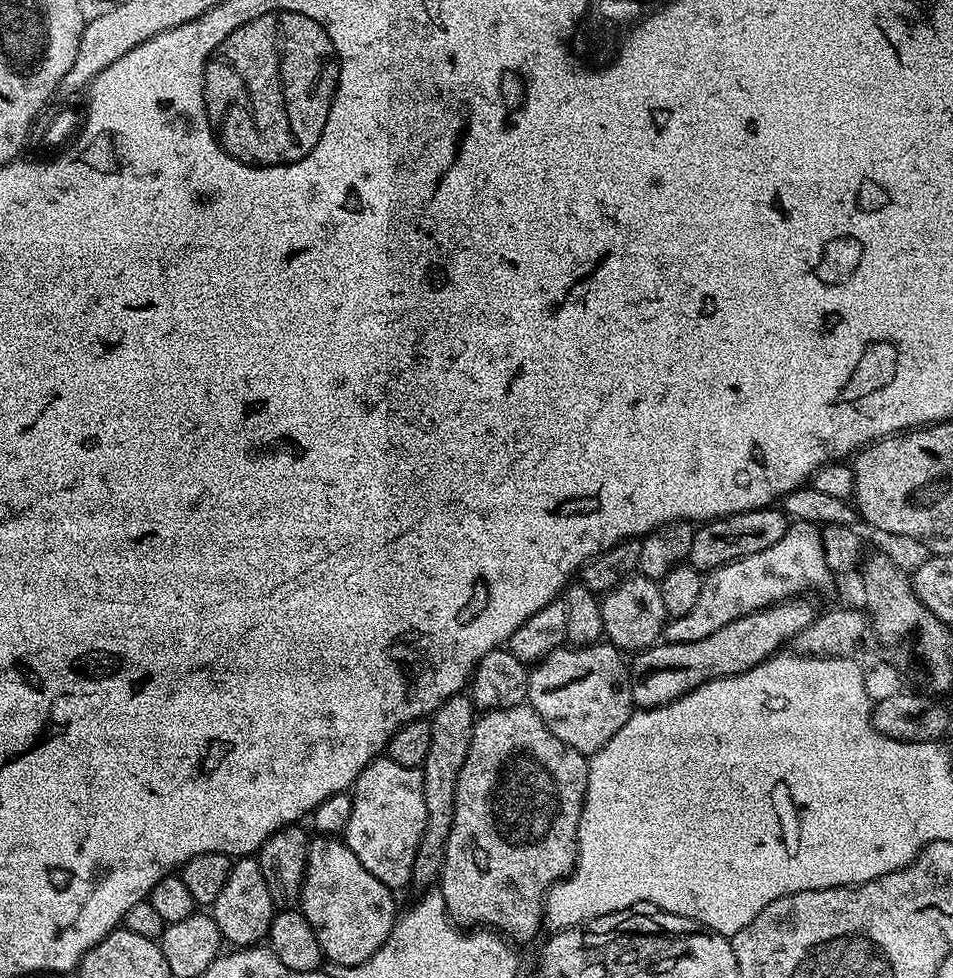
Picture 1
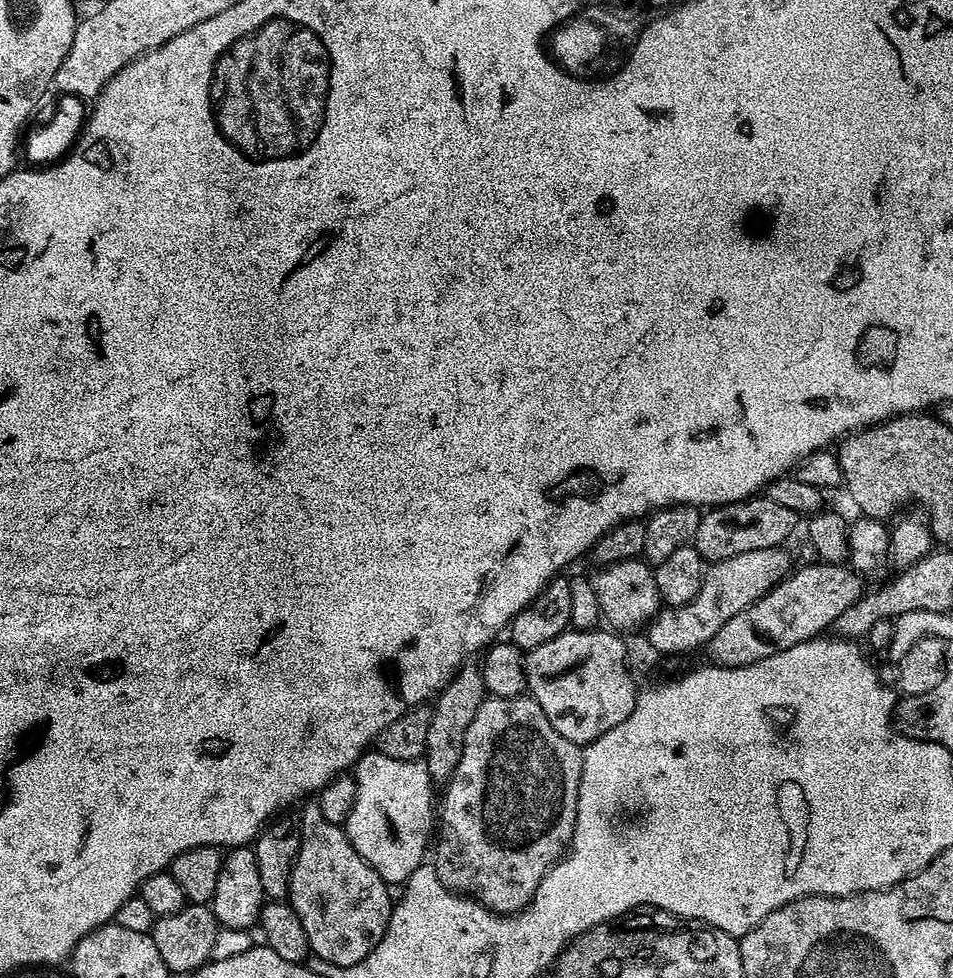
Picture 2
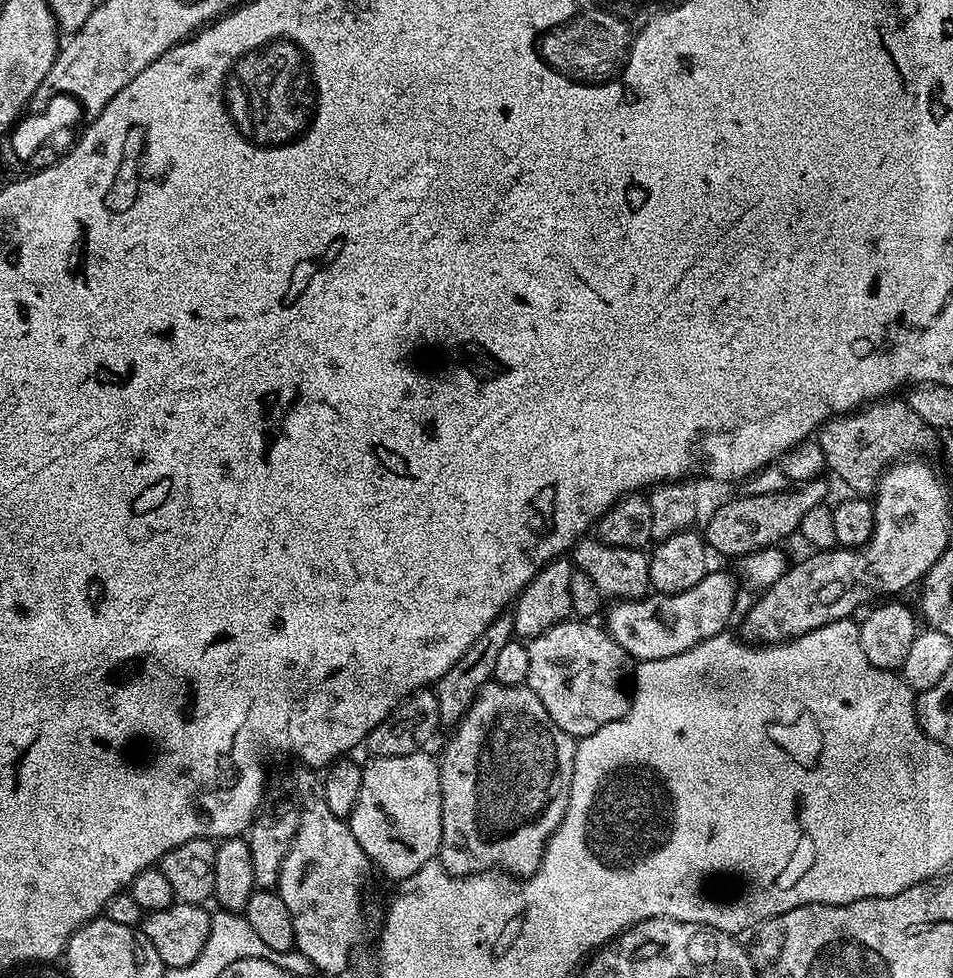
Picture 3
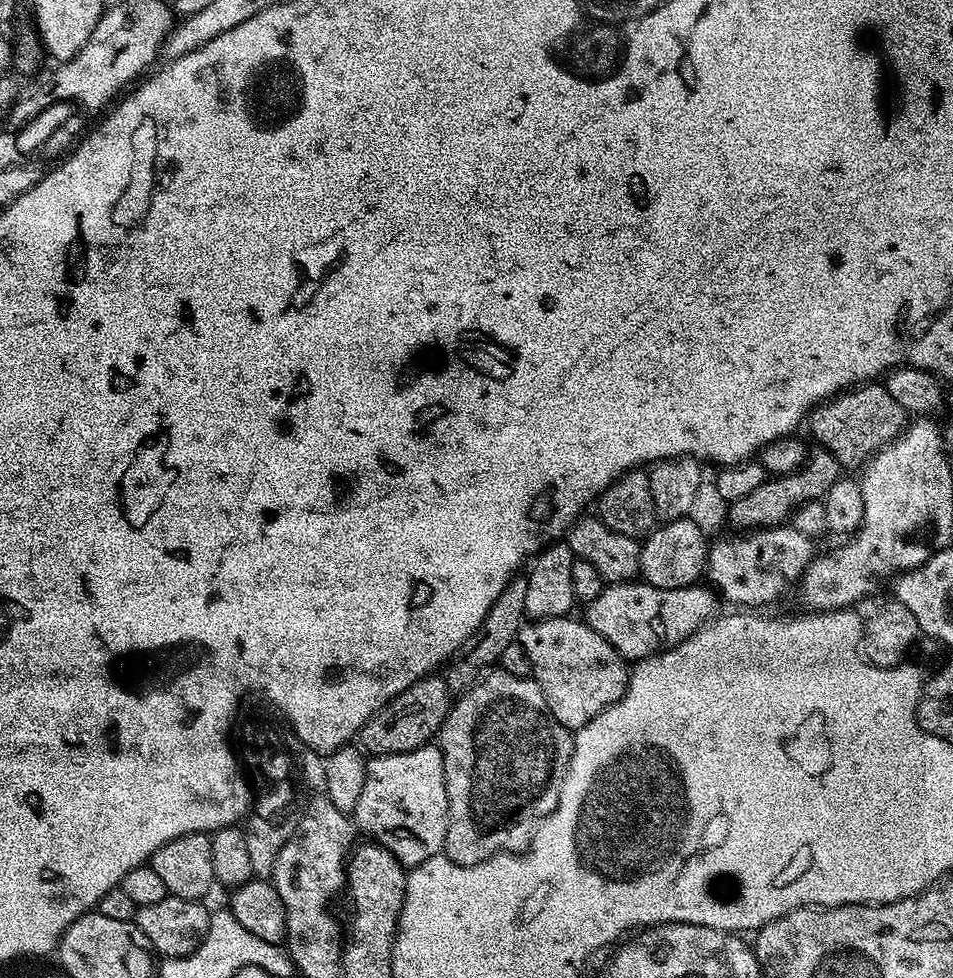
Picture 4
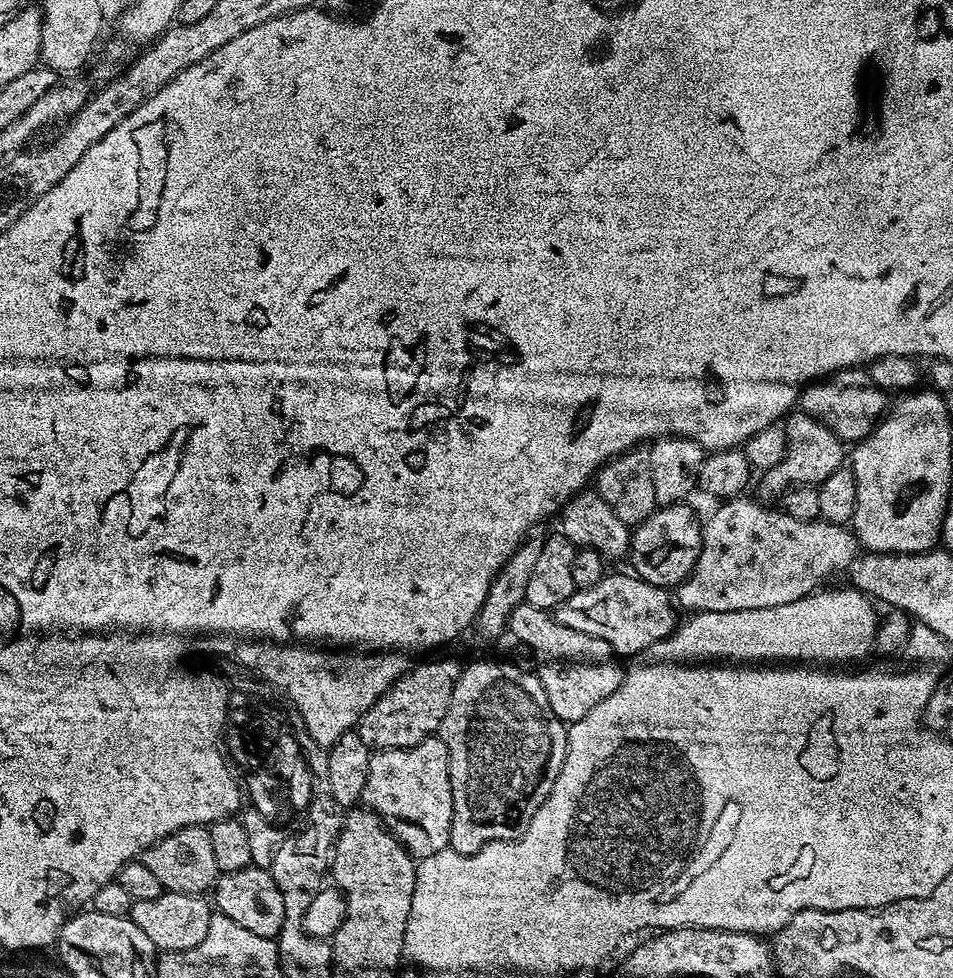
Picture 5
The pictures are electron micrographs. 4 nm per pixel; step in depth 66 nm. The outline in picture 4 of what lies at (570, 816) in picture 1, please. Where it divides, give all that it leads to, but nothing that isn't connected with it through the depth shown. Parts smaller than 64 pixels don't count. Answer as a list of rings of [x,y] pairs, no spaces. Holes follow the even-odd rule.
[[[496,666],[487,674],[480,677],[471,688],[459,693],[454,703],[449,707],[448,717],[438,733],[438,747],[444,755],[444,773],[446,774],[446,798],[448,799],[448,825],[446,826],[446,838],[444,839],[443,855],[451,858],[455,864],[477,864],[483,860],[489,860],[503,851],[523,854],[532,845],[532,836],[541,820],[545,820],[558,806],[560,787],[564,781],[564,775],[568,769],[568,763],[572,757],[573,733],[563,728],[554,718],[554,714],[548,712],[546,698],[542,690],[536,685],[536,681],[526,676],[515,676],[505,672],[503,668]]]

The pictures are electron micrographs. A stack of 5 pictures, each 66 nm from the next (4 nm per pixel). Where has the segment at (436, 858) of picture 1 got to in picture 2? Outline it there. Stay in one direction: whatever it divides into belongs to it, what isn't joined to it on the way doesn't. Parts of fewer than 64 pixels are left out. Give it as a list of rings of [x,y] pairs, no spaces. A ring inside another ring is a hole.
[[[464,666],[457,671],[456,677],[441,690],[439,696],[435,697],[430,708],[432,717],[430,730],[426,734],[426,750],[422,763],[428,767],[432,783],[436,786],[447,784],[454,774],[466,742],[466,730],[470,730],[470,722],[474,722],[474,714],[478,714],[478,706],[482,706],[486,698],[480,668],[468,667],[472,666]]]

